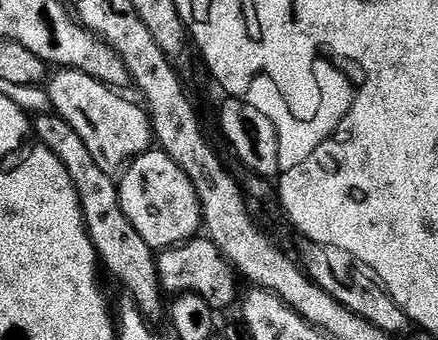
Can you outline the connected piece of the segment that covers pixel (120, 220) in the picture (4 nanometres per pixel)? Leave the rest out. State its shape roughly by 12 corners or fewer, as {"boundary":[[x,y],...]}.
{"boundary":[[64,119],[34,134],[64,165],[98,262],[155,321],[154,250],[119,205],[118,186]]}

